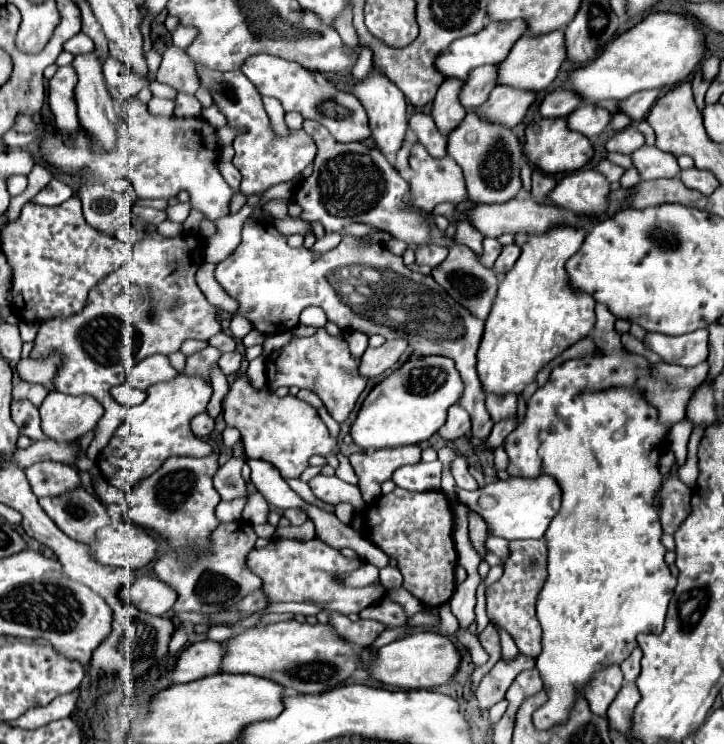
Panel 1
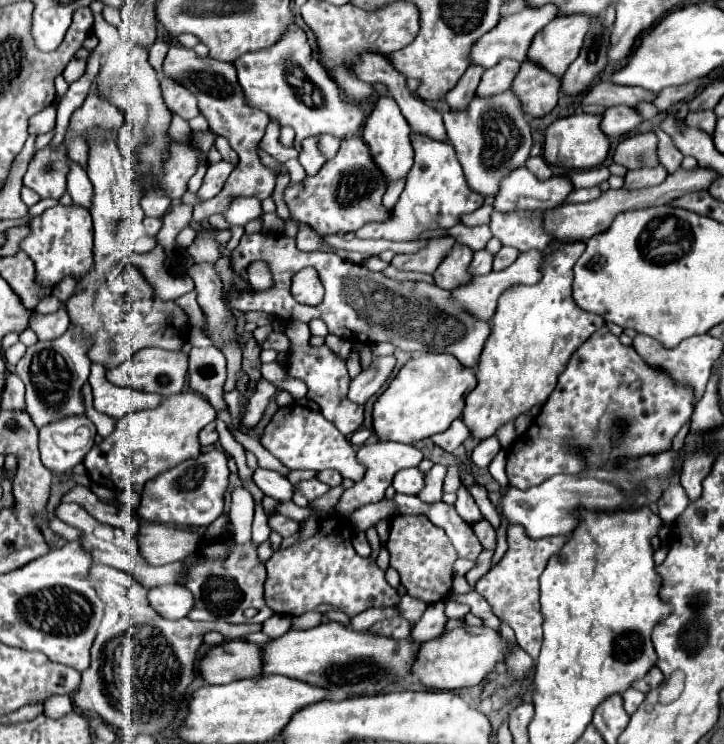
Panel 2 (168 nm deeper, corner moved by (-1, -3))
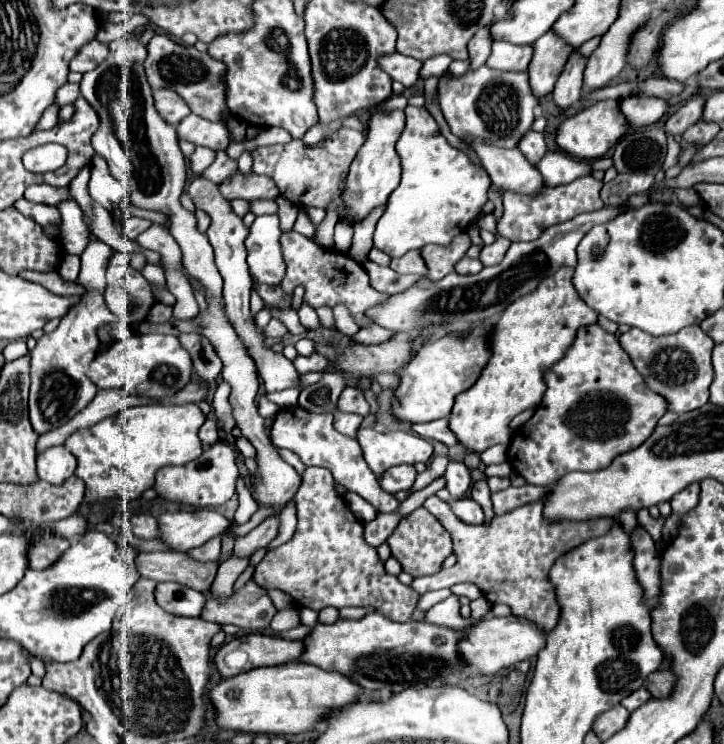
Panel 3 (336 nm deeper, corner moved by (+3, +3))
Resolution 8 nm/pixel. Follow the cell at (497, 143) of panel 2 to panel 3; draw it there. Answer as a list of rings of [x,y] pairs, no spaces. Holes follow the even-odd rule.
[[[482,65],[460,77],[448,77],[448,73],[444,73],[438,83],[438,103],[456,137],[464,139],[478,135],[492,145],[510,149],[516,147],[522,135],[530,131],[538,99],[530,91],[526,73],[494,71]]]

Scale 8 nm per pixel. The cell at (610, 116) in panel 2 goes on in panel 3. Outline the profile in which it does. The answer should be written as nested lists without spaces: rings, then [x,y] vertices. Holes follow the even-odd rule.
[[[632,95],[620,101],[620,109],[632,127],[644,127],[660,121],[660,117],[668,111],[668,101],[660,97]]]

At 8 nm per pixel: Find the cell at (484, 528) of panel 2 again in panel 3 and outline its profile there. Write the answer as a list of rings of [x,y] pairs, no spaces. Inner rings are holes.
[[[464,497],[464,499],[452,499],[450,507],[454,511],[454,515],[458,519],[462,519],[464,523],[472,523],[472,525],[480,525],[484,523],[484,511],[482,507],[472,499],[472,497]]]

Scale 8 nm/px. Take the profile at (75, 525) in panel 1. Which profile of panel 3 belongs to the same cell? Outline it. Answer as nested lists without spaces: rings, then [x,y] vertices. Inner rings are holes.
[[[154,551],[154,553],[140,553],[136,557],[136,565],[142,577],[154,581],[176,581],[196,591],[208,591],[218,563],[202,563],[186,553],[176,551]]]

